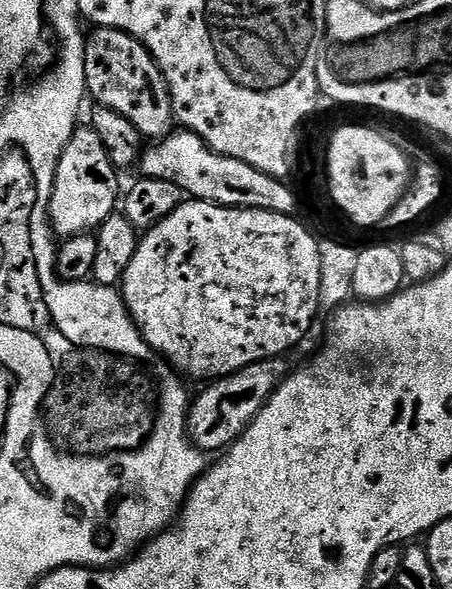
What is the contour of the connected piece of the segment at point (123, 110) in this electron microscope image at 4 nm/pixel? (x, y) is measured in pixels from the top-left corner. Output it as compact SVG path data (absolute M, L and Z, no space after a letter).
M97 27L91 32L85 47L85 83L91 100L120 113L145 138L162 138L171 130L174 118L167 83L155 59L141 40L122 30Z

